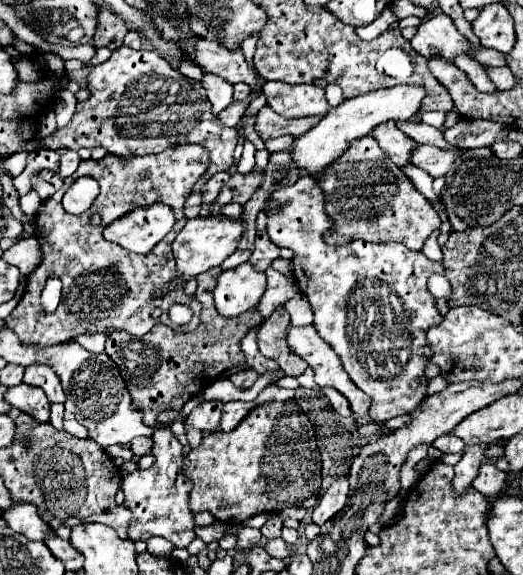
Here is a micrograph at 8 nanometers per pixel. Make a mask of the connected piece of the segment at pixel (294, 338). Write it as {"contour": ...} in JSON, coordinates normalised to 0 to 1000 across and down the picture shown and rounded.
{"contour":[[[551,567],[551,598],[554,598],[554,609],[558,609],[558,612],[566,612],[570,619],[577,619],[577,623],[589,630],[589,637],[600,640],[604,668],[608,668],[608,671],[642,675],[650,685],[658,685],[658,689],[665,692],[673,717],[685,723],[681,734],[685,734],[685,748],[688,748],[692,758],[711,758],[711,755],[719,755],[719,751],[730,748],[730,741],[719,737],[715,730],[707,730],[707,723],[704,723],[704,717],[700,717],[700,710],[704,710],[704,703],[707,703],[707,692],[669,661],[665,647],[658,643],[658,633],[654,633],[650,619],[631,605],[631,598],[623,598],[623,591],[616,591],[616,588],[608,584],[608,577],[604,577],[600,567],[577,567],[577,570]]]}

